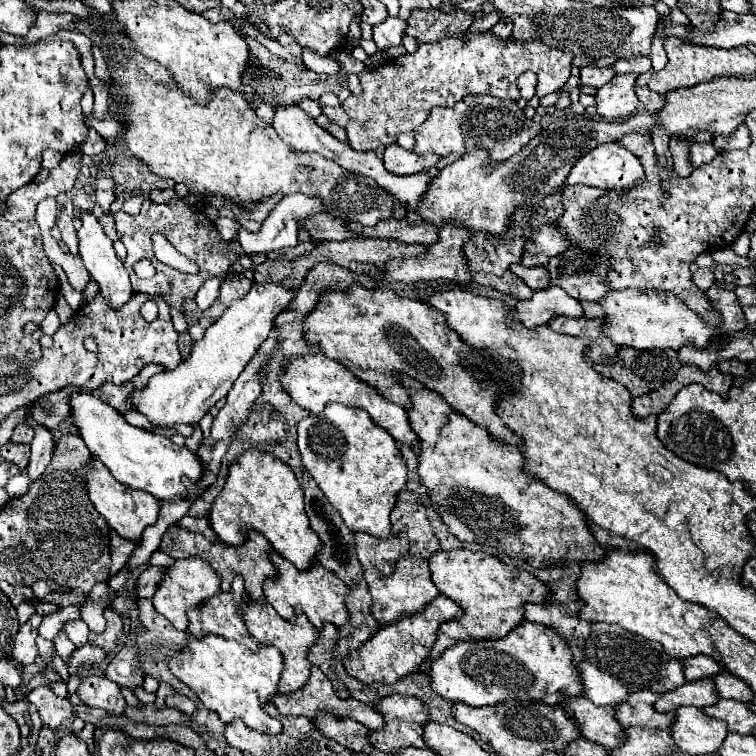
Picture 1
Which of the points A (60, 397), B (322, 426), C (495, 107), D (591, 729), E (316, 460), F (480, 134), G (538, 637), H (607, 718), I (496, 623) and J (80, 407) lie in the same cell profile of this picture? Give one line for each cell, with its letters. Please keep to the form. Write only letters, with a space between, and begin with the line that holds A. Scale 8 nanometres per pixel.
A
B E
C F
D H
G
I
J

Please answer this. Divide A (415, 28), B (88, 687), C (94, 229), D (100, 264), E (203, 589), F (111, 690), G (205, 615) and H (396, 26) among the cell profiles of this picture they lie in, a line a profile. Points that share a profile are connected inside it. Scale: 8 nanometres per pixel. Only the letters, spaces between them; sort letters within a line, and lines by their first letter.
A
B F
C D
E
G
H

